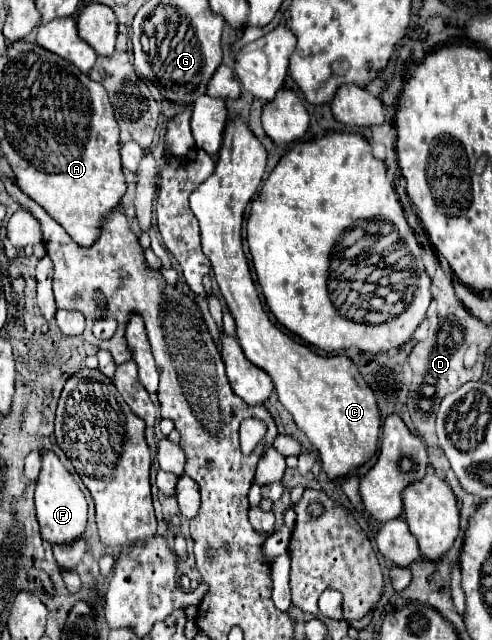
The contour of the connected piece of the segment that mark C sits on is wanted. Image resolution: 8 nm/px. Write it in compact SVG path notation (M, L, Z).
M240 114L230 116L218 152L216 170L192 192L190 208L200 222L202 250L212 262L218 288L236 322L238 342L246 358L272 376L278 400L292 414L296 426L306 434L310 444L320 452L328 476L338 480L376 452L380 414L374 392L362 380L350 358L316 354L310 346L296 342L280 330L262 308L242 250L242 218L246 204L262 182L266 162L266 148L248 122L244 122Z

